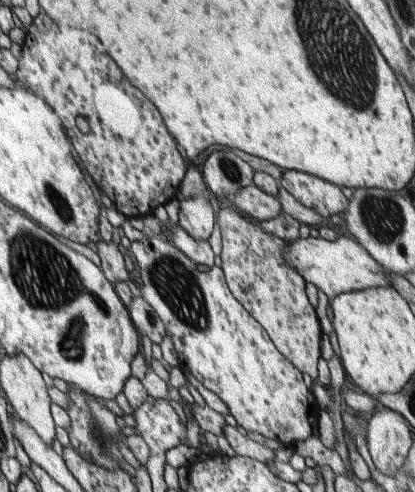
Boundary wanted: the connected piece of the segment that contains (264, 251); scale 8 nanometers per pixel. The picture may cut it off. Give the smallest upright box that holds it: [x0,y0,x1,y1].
[218,208,322,381]

